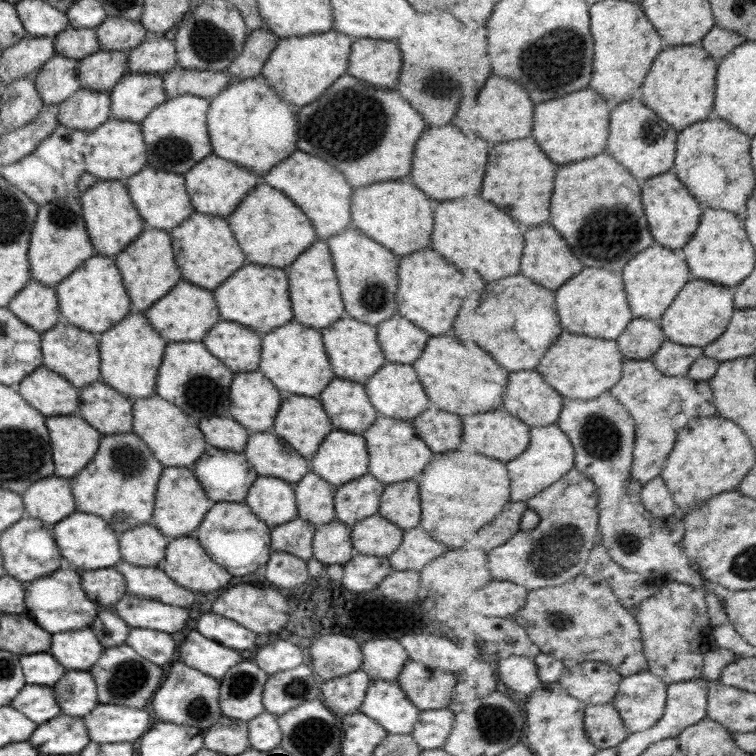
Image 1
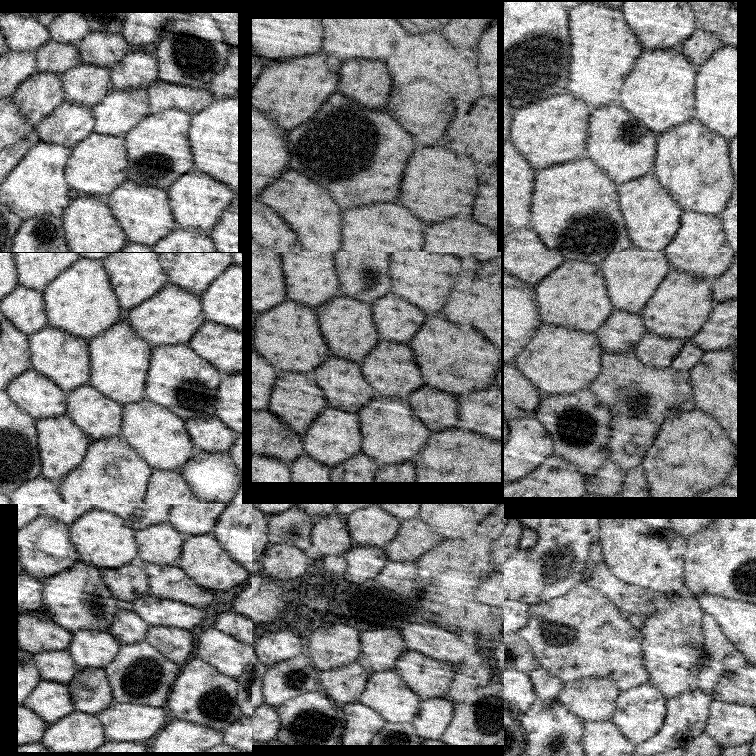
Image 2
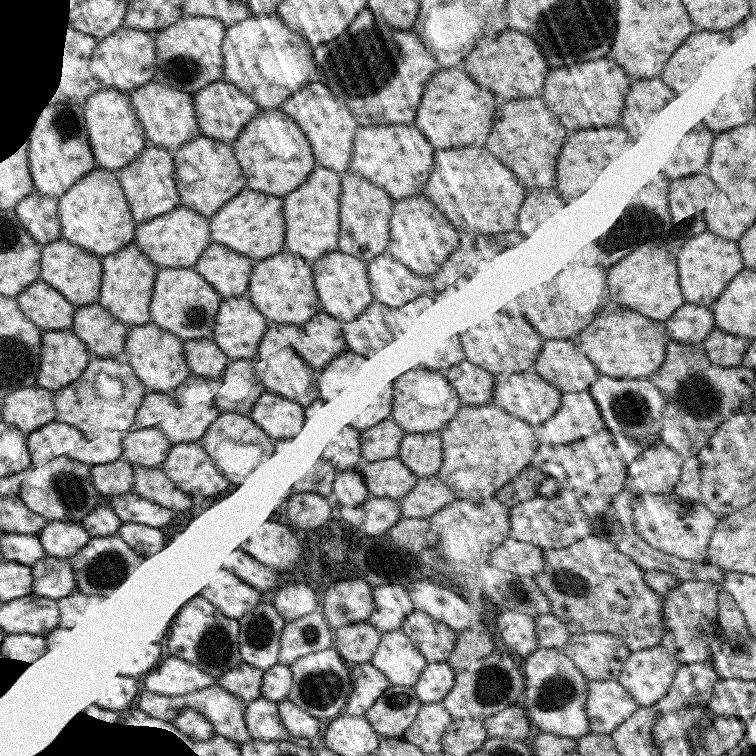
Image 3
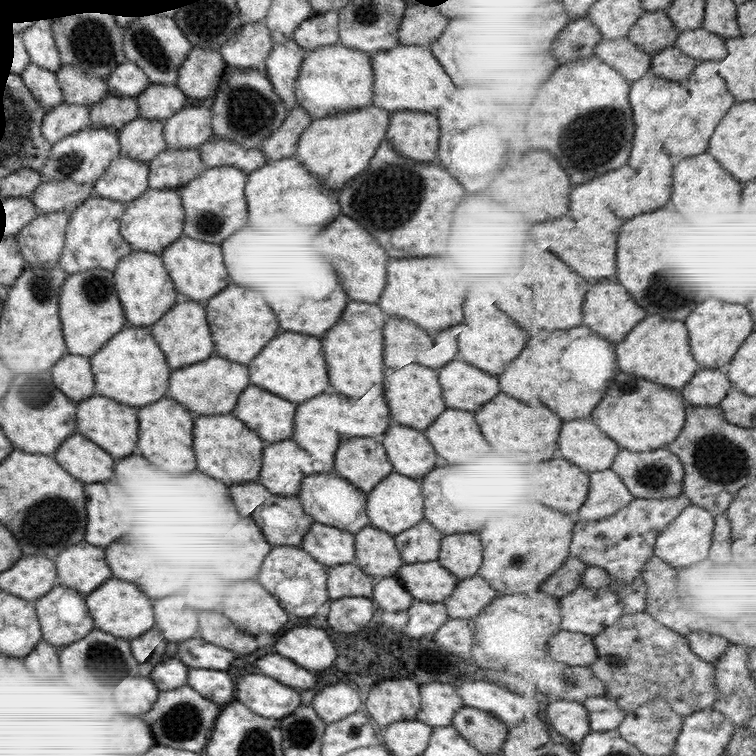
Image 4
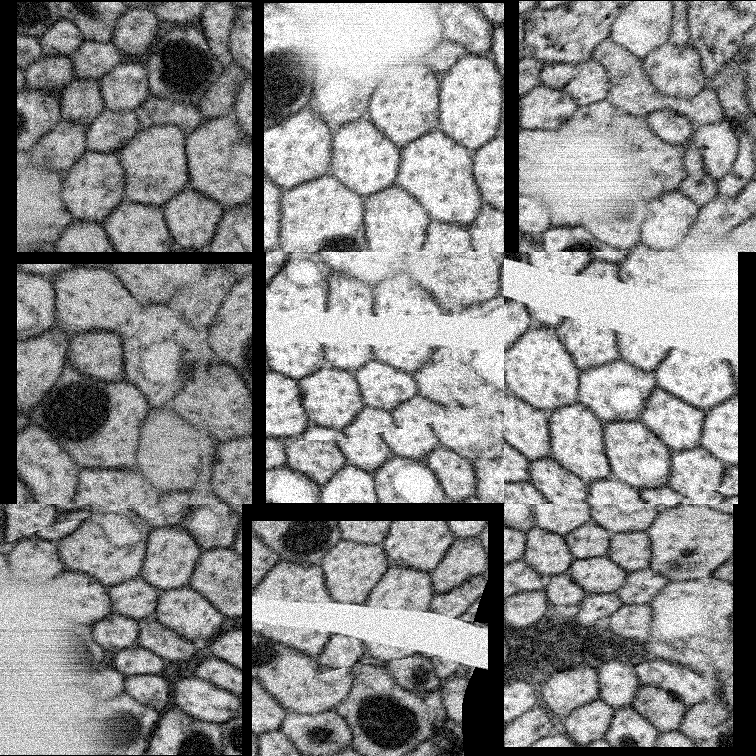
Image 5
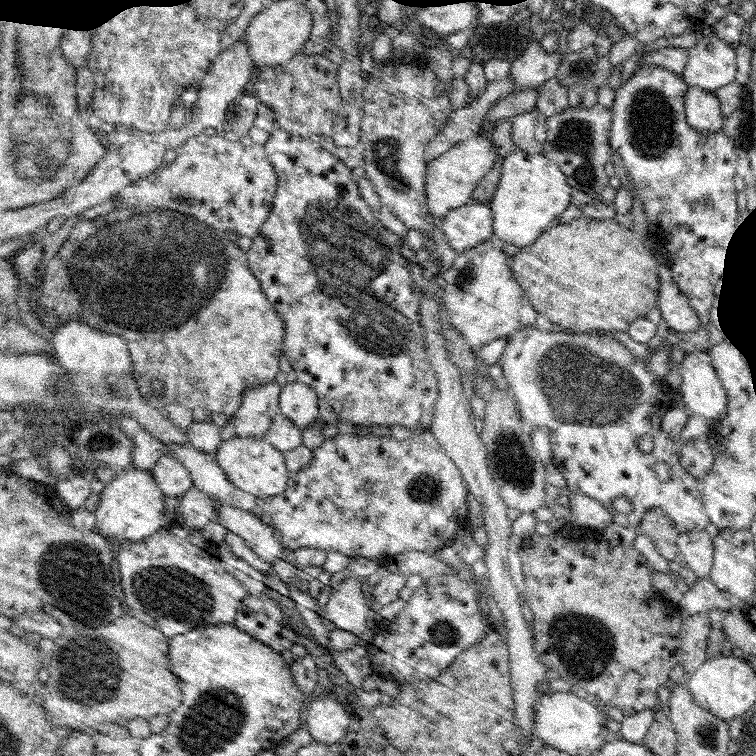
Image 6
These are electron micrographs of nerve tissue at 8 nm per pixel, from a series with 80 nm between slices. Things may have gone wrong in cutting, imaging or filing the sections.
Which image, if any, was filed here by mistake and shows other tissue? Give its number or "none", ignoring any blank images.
6

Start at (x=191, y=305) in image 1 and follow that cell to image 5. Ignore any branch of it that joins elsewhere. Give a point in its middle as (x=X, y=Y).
(x=615, y=392)

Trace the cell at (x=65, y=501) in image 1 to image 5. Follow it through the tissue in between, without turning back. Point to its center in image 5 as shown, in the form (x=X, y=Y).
(x=34, y=563)

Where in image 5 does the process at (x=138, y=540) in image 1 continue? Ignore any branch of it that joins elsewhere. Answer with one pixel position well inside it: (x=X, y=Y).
(x=133, y=600)

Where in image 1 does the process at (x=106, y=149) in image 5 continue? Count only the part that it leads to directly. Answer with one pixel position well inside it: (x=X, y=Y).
(x=137, y=95)

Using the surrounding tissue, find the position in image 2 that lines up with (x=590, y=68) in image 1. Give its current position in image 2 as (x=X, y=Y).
(x=571, y=69)

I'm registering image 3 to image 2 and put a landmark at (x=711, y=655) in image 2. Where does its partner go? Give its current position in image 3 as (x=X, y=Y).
(x=725, y=629)

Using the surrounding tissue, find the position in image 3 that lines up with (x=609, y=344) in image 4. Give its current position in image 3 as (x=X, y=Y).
(x=598, y=271)

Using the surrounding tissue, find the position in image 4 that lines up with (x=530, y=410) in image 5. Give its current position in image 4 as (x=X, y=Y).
(x=117, y=412)

